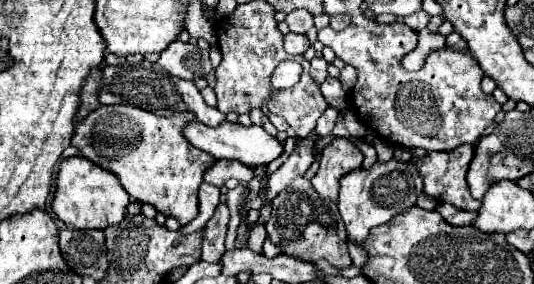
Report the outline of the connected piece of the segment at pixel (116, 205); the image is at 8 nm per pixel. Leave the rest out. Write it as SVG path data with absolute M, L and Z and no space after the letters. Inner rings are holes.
M80 155L62 161L52 199L52 211L62 223L76 229L106 229L108 225L116 225L124 219L128 203L128 193L120 187L120 181L110 171L96 167L92 161Z

